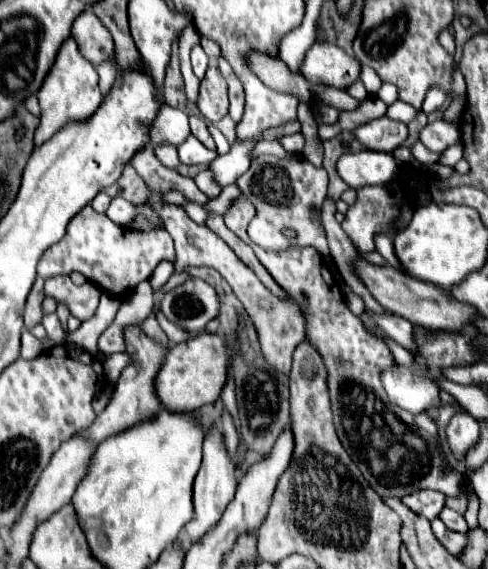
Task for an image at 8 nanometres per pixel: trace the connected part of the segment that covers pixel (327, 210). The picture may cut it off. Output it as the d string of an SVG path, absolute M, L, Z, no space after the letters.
M325 199L323 207L321 207L321 219L323 219L323 227L327 233L327 241L329 241L329 251L331 257L337 265L337 269L341 271L341 277L345 279L345 283L365 301L365 307L373 313L387 313L383 307L377 307L375 299L365 291L363 283L357 279L357 275L353 275L351 263L353 259L357 259L357 249L353 245L353 241L349 241L349 237L345 235L345 231L341 229L341 225L335 221L335 201L333 199Z

